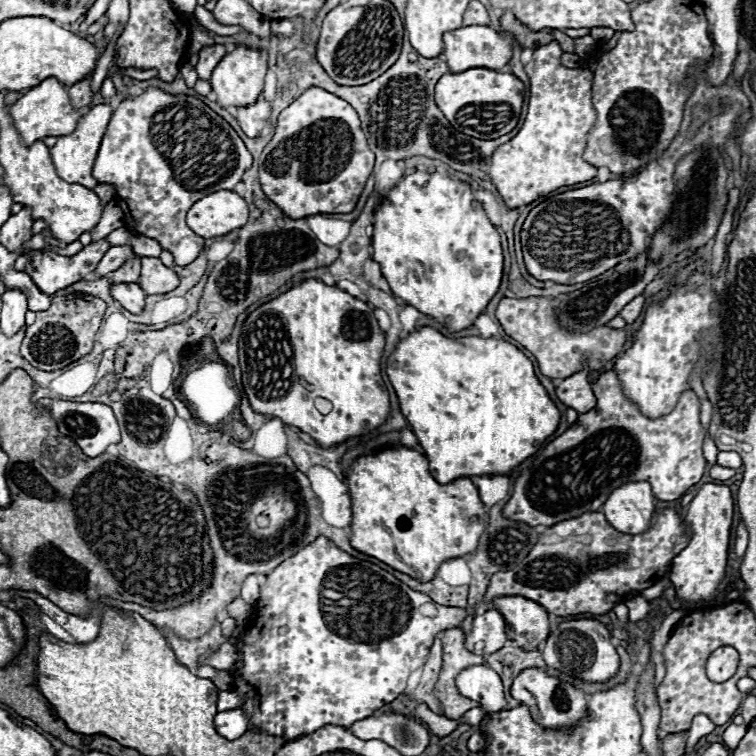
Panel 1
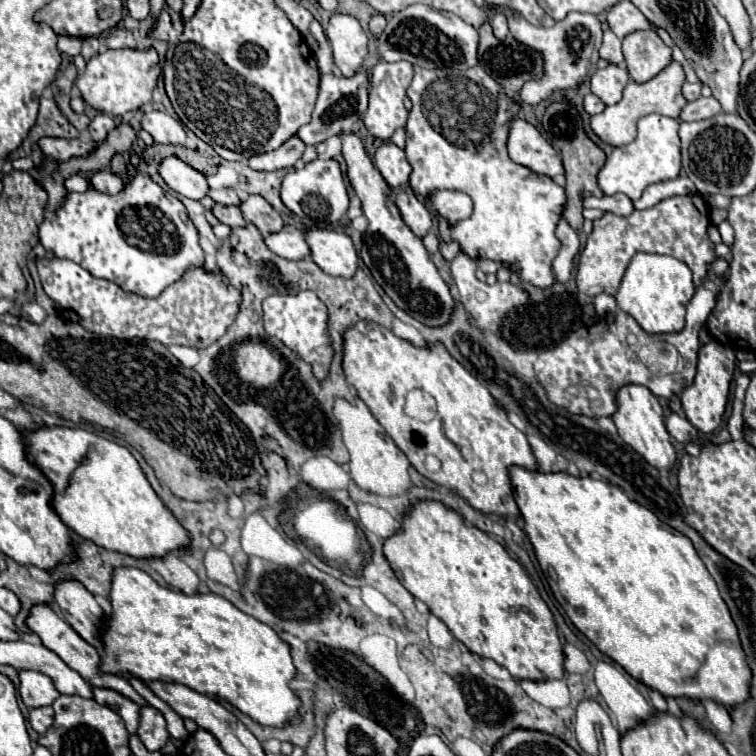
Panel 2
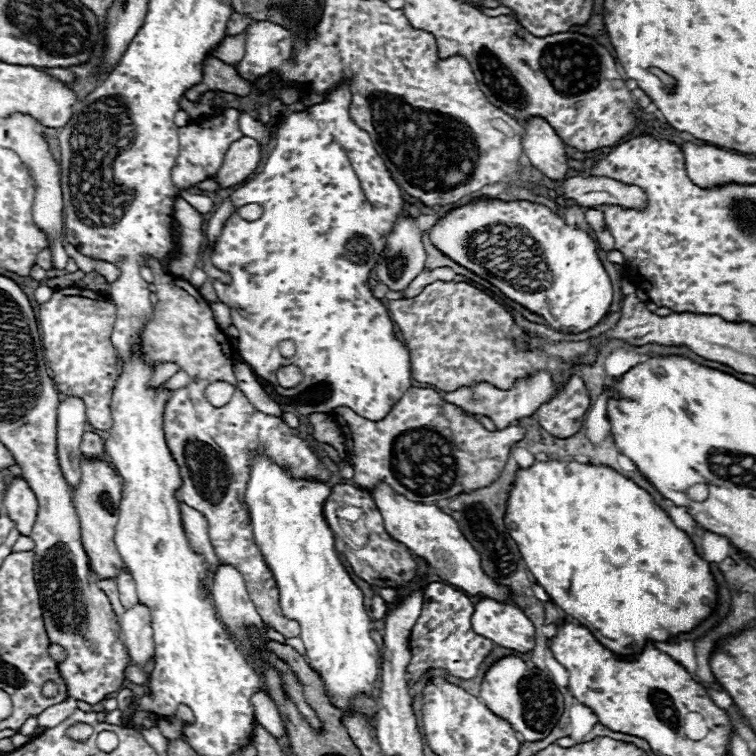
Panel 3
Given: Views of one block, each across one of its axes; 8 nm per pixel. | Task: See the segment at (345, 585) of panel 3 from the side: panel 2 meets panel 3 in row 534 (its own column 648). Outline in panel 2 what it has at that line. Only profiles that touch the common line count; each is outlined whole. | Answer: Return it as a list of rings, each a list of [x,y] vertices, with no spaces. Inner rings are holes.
[[[640,252],[632,258],[622,284],[616,292],[618,306],[630,314],[650,334],[672,334],[684,328],[686,306],[694,296],[694,282],[690,268],[674,256]]]

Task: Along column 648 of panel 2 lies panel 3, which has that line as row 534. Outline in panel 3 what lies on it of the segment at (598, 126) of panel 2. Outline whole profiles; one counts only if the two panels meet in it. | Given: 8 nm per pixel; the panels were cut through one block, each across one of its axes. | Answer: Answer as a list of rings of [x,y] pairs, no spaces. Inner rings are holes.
[[[80,456],[80,484],[72,490],[72,502],[80,518],[80,538],[82,546],[90,558],[92,570],[100,578],[116,578],[124,562],[114,546],[114,528],[118,522],[118,504],[122,498],[122,478],[102,460]]]

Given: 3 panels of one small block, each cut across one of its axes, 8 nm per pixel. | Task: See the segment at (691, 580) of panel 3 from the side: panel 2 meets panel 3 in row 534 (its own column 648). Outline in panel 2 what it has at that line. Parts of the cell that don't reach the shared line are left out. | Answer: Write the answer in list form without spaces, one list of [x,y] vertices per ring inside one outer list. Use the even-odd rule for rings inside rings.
[[[518,466],[510,468],[510,478],[512,478],[512,486],[514,486],[514,496],[516,496],[516,504],[520,508],[520,514],[524,518],[526,524],[526,534],[534,546],[536,558],[542,566],[542,572],[554,592],[554,596],[558,598],[558,602],[562,604],[562,608],[566,610],[568,618],[572,620],[572,624],[606,656],[610,656],[616,664],[620,664],[632,678],[636,678],[638,682],[642,682],[644,686],[660,692],[664,698],[692,698],[694,702],[702,702],[702,700],[714,700],[716,704],[720,704],[722,708],[726,708],[728,712],[734,710],[738,704],[744,704],[750,698],[750,680],[752,680],[752,672],[746,664],[746,654],[742,650],[740,638],[738,638],[738,630],[736,624],[728,612],[726,602],[722,600],[716,582],[712,580],[712,576],[708,574],[708,570],[704,568],[704,562],[700,560],[700,556],[696,554],[692,542],[682,536],[680,532],[668,528],[668,524],[660,522],[652,512],[648,512],[648,508],[640,506],[640,504],[632,504],[626,494],[616,488],[610,486],[602,480],[594,480],[594,478],[574,478],[566,472],[558,472],[558,474],[542,474],[542,472],[530,472]]]

